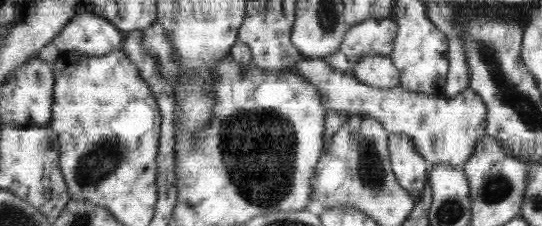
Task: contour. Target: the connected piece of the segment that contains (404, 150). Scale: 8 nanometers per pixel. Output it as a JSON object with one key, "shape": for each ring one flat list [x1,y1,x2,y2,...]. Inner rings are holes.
{"shape":[[390,134,388,149,391,168,398,183,412,197,419,199,426,187,426,175,428,175,430,165,419,154,416,145,408,136]]}

